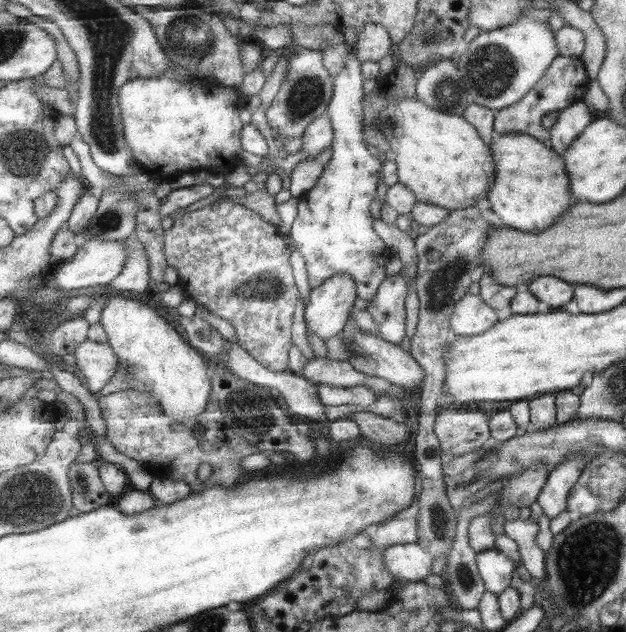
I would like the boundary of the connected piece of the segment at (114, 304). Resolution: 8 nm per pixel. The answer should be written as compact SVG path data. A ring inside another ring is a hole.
M131 294L108 295L100 322L107 328L110 343L120 356L120 371L100 396L120 391L152 392L168 416L196 418L202 416L215 392L212 370L207 356L186 340L156 308L134 299Z

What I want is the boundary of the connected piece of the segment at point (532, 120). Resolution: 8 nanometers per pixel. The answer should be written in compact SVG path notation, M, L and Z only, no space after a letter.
M558 56L530 92L526 93L516 104L502 108L495 113L494 131L499 136L512 132L528 134L550 145L551 133L542 126L542 117L549 112L561 111L572 103L583 100L589 81L584 62L580 57Z

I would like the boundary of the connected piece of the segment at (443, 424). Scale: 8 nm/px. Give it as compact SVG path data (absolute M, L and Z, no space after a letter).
M441 409L436 420L440 450L454 457L478 450L490 438L488 420L480 411Z

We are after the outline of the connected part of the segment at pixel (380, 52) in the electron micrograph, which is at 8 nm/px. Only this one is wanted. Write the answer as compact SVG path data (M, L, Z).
M368 24L358 34L359 39L356 43L357 54L360 59L366 62L380 62L386 56L393 55L392 34L386 26L382 24Z

